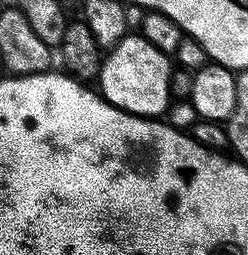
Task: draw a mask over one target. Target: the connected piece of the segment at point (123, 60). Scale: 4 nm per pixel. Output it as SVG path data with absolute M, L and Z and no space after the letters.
M129 34L113 48L107 49L100 66L98 91L108 103L135 116L160 118L173 99L171 94L171 74L174 69L169 53L150 46L146 38L139 34Z

